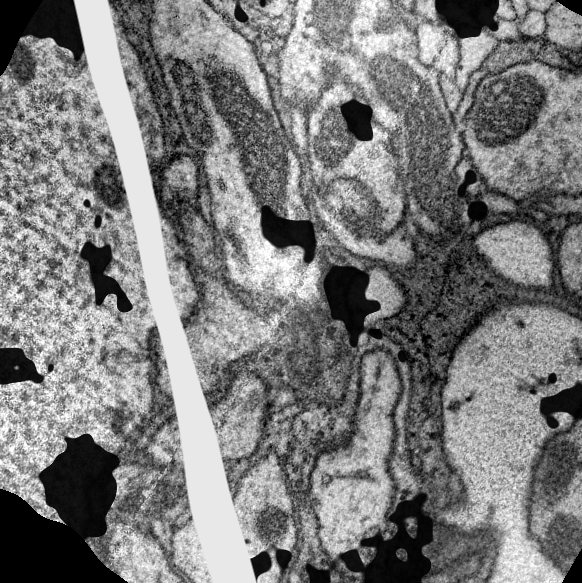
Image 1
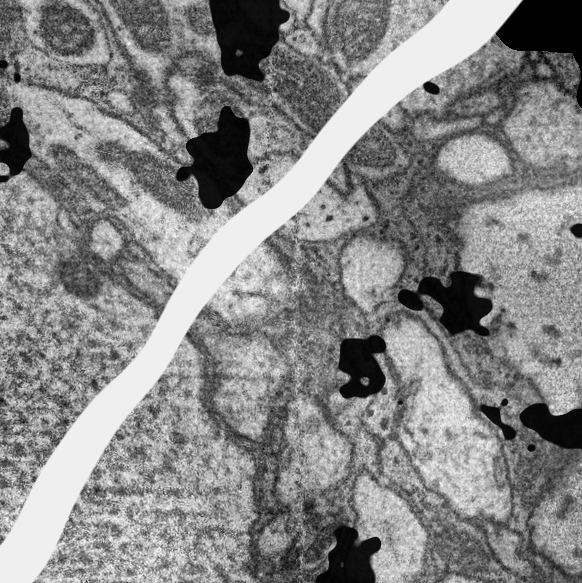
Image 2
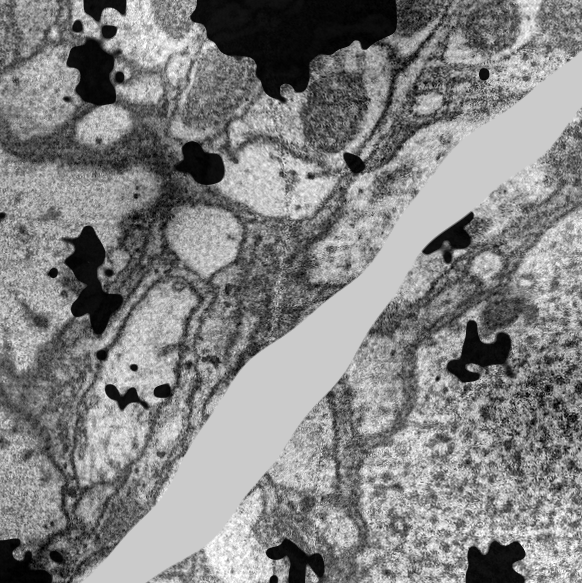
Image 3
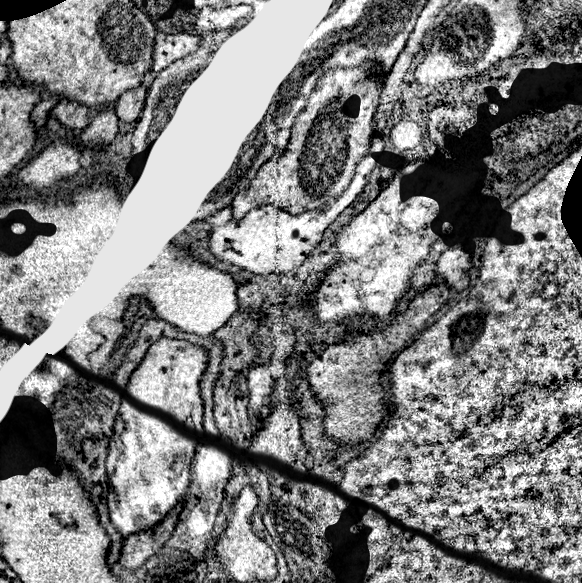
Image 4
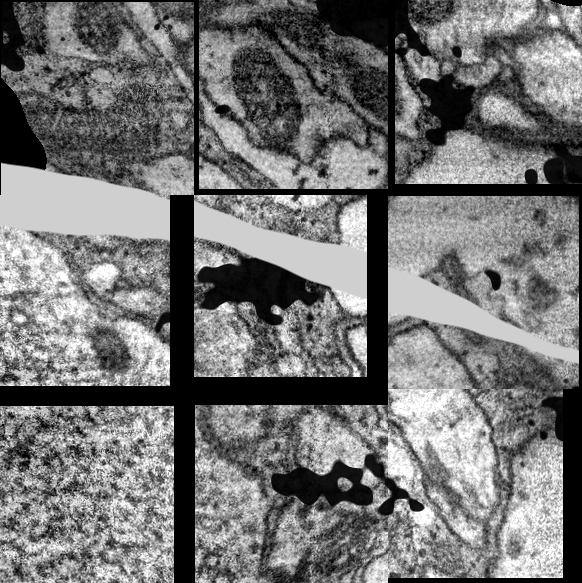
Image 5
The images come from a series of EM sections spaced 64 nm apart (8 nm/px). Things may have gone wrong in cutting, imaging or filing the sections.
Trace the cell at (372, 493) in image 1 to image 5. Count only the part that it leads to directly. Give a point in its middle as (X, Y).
(426, 388)

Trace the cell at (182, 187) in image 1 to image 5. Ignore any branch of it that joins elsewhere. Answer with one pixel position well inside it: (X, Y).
(101, 276)

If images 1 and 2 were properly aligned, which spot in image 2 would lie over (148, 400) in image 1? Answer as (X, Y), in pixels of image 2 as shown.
(247, 462)

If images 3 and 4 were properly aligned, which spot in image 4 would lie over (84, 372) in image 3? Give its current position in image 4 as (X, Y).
(106, 422)

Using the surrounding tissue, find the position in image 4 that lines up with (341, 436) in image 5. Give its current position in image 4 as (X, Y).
(258, 438)

